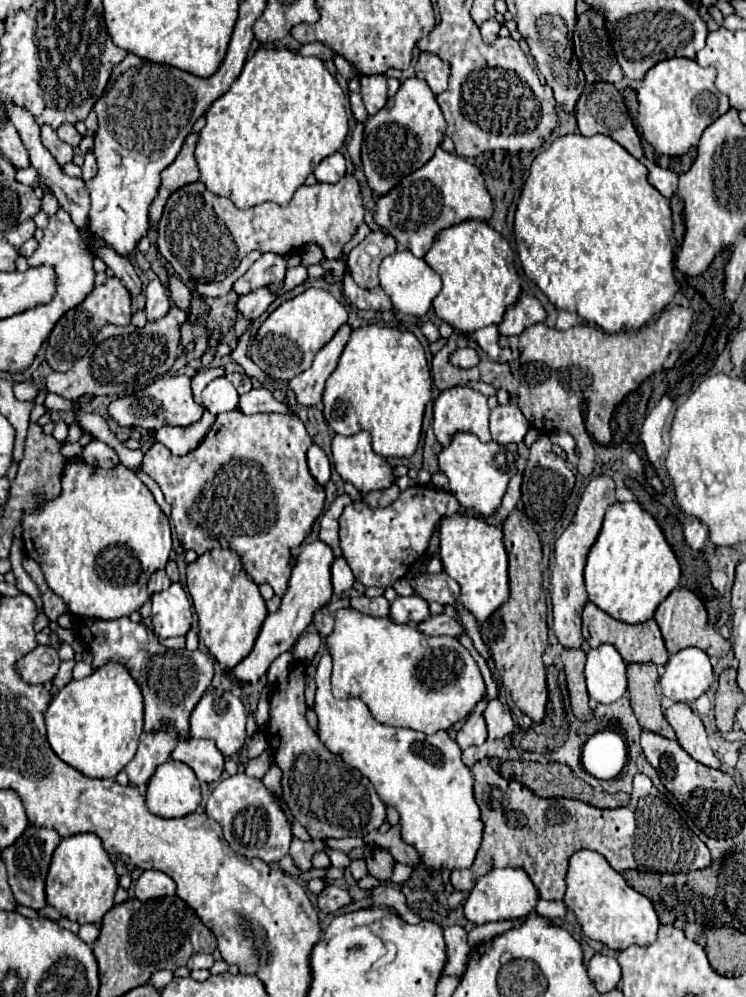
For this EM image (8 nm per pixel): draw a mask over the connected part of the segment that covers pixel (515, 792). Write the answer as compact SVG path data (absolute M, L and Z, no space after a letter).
M627 694L619 700L619 724L625 732L629 750L629 762L623 774L631 778L635 774L631 802L625 808L601 810L571 798L545 800L515 780L505 782L505 778L499 772L495 772L487 760L479 760L471 768L471 774L475 778L473 796L477 806L481 808L481 820L485 824L483 840L477 850L473 866L451 872L453 888L469 892L477 882L477 878L481 878L493 866L499 868L509 866L509 868L523 868L529 874L531 882L539 892L539 898L559 902L563 900L565 894L563 888L565 888L567 862L575 852L583 848L595 850L601 856L605 856L605 860L617 872L629 868L639 872L691 872L707 868L711 864L711 854L707 846L695 834L689 836L691 832L685 826L681 830L679 812L657 790L657 788L663 790L663 786L657 778L657 772L653 770L653 766L649 766L639 746L641 726L633 716Z

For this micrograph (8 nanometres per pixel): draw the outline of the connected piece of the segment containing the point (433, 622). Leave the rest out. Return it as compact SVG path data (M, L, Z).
M447 614L431 616L431 618L423 620L423 622L419 622L417 630L423 632L423 634L427 634L427 636L459 636L463 632L463 628L459 626L459 622L455 622Z

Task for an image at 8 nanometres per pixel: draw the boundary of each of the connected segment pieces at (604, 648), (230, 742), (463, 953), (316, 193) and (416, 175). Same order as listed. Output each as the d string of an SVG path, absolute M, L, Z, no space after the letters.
M601 644L587 654L585 680L589 696L601 704L611 704L625 694L625 662L615 646Z
M209 688L203 698L199 700L199 704L195 706L193 714L191 714L191 730L189 736L191 738L207 738L213 740L219 748L219 752L229 758L233 756L243 744L245 744L245 720L247 720L247 712L243 702L231 694L229 690L223 688Z
M458 925L447 927L444 929L444 940L447 944L447 962L445 962L443 974L459 978L465 972L467 958L471 952L467 944L467 932Z
M345 176L337 184L299 186L287 206L263 202L249 210L239 210L229 198L211 194L203 182L193 182L167 200L157 230L157 248L177 274L181 274L183 262L197 284L207 284L231 276L251 250L285 256L307 244L319 244L327 260L339 258L343 244L351 240L359 222L363 222L363 204L353 176Z
M437 148L435 156L423 168L405 176L385 198L377 198L375 204L377 204L375 206L375 222L387 234L391 234L399 244L409 248L417 258L423 258L427 254L437 230L459 224L463 220L489 220L493 214L493 200L487 192L487 186L485 186L481 172L465 158L461 158L457 154L449 154L443 148Z

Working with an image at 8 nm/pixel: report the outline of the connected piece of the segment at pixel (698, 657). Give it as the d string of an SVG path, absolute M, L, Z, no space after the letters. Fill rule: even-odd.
M683 648L677 654L669 656L669 662L665 664L665 674L661 676L661 692L673 702L685 702L691 704L695 698L705 694L713 684L713 672L709 664L709 656L699 648Z

